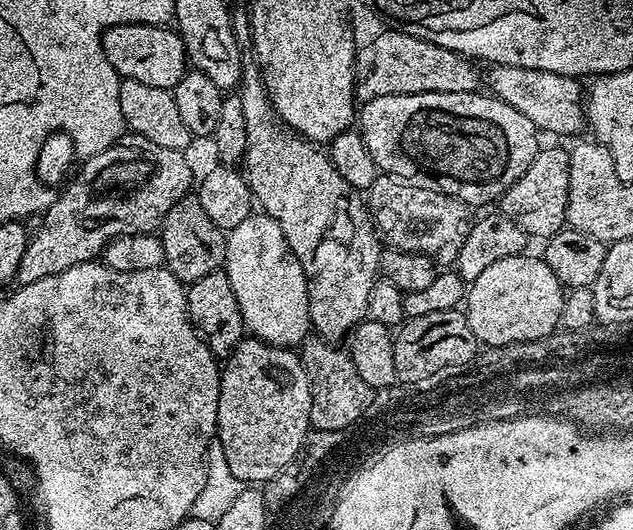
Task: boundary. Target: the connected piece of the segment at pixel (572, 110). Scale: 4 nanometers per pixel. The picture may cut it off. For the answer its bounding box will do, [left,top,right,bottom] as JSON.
[487,63,587,135]

